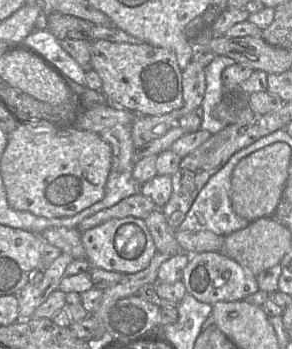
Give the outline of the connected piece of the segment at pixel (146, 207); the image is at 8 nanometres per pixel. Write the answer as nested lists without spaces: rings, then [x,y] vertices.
[[[139,192],[122,199],[112,207],[102,209],[86,217],[76,228],[82,234],[82,232],[94,228],[112,218],[132,216],[145,220],[156,208],[158,207],[150,198]]]

